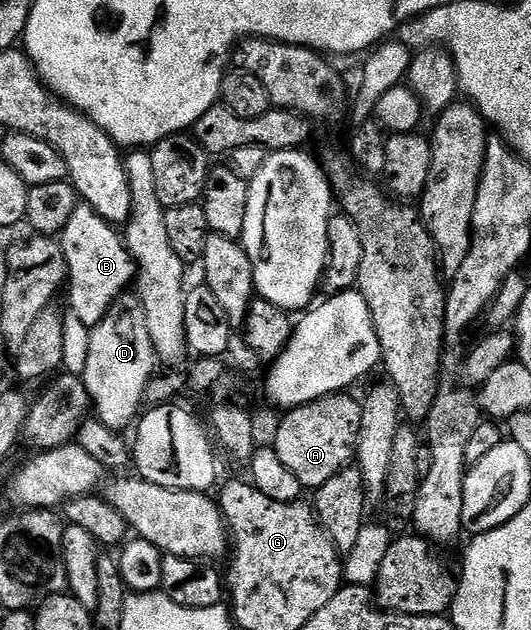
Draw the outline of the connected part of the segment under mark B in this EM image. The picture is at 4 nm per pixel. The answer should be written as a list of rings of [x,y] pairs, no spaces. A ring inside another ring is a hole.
[[[76,209],[74,216],[62,231],[62,239],[64,238],[64,248],[68,252],[66,260],[69,264],[66,294],[72,297],[73,312],[88,325],[88,328],[92,328],[109,313],[113,303],[123,295],[120,293],[127,286],[133,285],[138,266],[121,231],[101,218],[99,213],[92,211],[91,214],[84,209]]]

